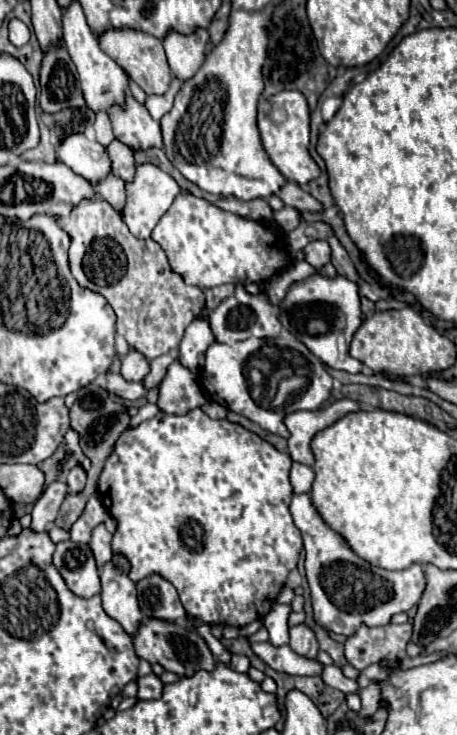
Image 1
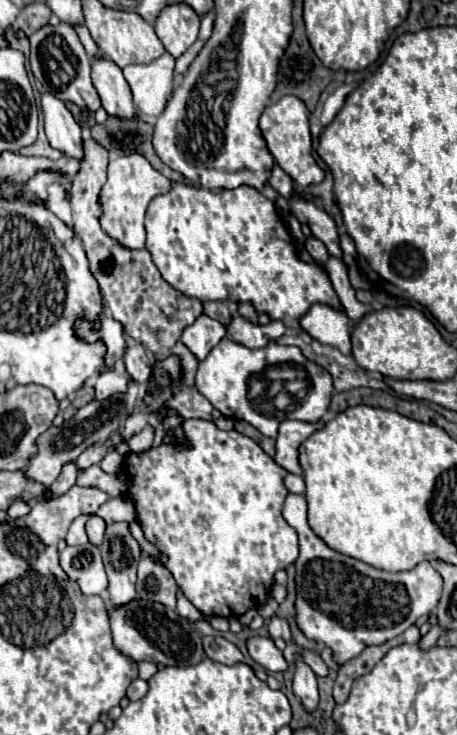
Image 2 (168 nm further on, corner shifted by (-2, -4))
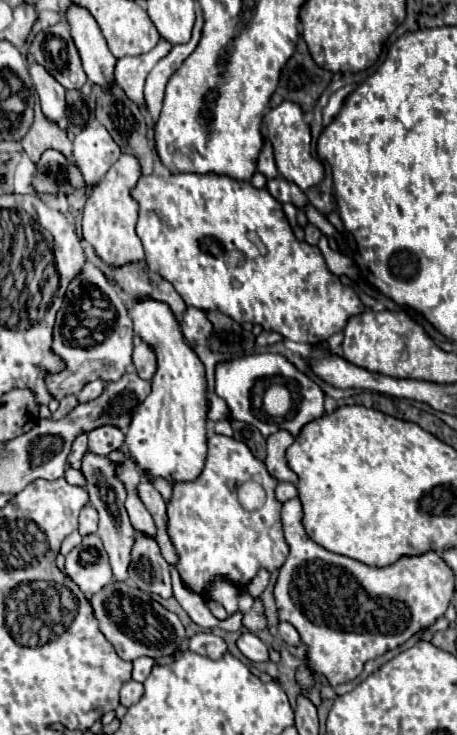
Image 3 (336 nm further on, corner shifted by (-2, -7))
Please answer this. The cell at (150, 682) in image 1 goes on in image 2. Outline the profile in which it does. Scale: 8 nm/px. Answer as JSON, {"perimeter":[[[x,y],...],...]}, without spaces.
{"perimeter":[[[142,679],[132,681],[132,685],[128,687],[128,699],[130,699],[130,701],[138,701],[138,699],[144,697],[146,693],[148,693],[148,683],[142,681]]]}

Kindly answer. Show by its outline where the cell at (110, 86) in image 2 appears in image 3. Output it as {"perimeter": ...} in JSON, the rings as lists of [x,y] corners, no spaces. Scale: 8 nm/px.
{"perimeter":[[[70,4],[66,10],[66,22],[88,80],[106,88],[110,82],[114,82],[116,58],[108,50],[94,16],[86,8]]]}

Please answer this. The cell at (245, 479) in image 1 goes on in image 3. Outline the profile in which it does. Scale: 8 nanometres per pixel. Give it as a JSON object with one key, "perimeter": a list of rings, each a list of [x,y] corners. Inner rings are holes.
{"perimeter":[[[210,434],[204,472],[194,482],[174,484],[174,494],[168,502],[168,534],[180,556],[180,578],[190,590],[202,594],[218,574],[244,588],[260,568],[270,572],[284,564],[288,544],[280,524],[280,502],[274,498],[276,484],[264,462],[254,458],[244,442]],[[246,480],[254,480],[266,490],[266,504],[260,510],[248,512],[238,502],[236,488]]]}

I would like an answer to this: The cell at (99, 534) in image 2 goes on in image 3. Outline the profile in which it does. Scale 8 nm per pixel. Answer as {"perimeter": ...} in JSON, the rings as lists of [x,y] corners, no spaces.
{"perimeter":[[[86,504],[86,506],[82,508],[78,520],[80,520],[80,528],[78,528],[78,532],[80,532],[82,536],[86,536],[86,534],[94,534],[94,532],[98,530],[98,512],[92,508],[92,504]]]}

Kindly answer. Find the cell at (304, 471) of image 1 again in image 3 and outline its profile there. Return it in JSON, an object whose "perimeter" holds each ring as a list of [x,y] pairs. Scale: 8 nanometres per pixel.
{"perimeter":[[[280,482],[280,484],[276,486],[276,500],[278,500],[278,502],[286,502],[286,500],[296,498],[296,496],[298,496],[298,490],[296,490],[294,484]]]}

